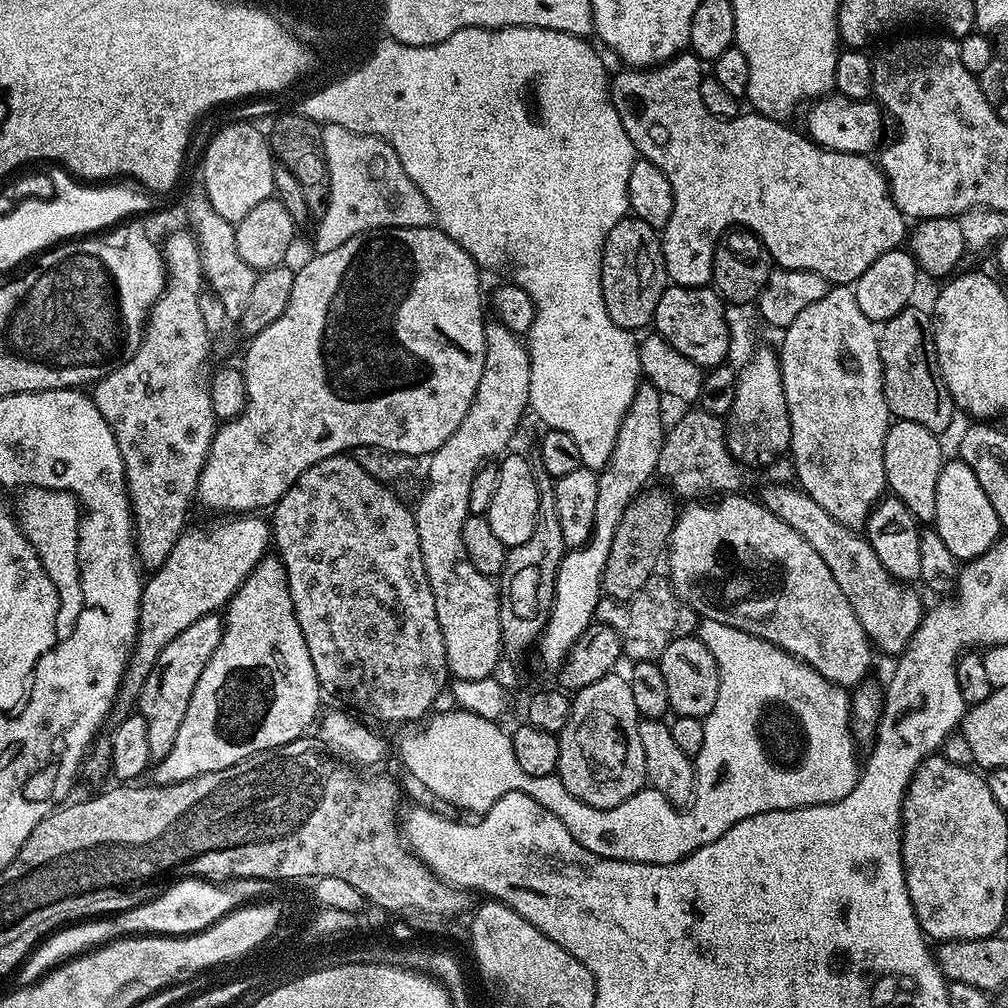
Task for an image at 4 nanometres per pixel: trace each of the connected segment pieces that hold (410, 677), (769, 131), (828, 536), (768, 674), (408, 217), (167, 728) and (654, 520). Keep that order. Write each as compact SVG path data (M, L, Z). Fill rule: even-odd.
M351 455L331 456L310 466L310 470L306 470L306 474L302 474L302 478L298 478L298 482L294 482L294 486L290 486L286 494L282 494L280 501L271 509L270 527L275 551L286 570L290 598L294 602L294 614L298 618L298 626L302 626L302 638L306 638L310 662L314 662L314 674L318 674L321 689L325 693L333 692L338 699L353 704L357 713L369 712L380 720L404 724L407 720L423 721L433 711L432 703L443 692L445 695L449 687L450 673L446 662L446 642L442 642L442 626L438 626L438 610L434 610L434 594L430 590L426 566L422 562L422 546L418 542L416 518L413 509L409 505L407 508L392 490L389 485L370 478L370 474L366 474L366 470L362 470L362 466L358 466L358 462L352 459Z
M685 50L679 56L674 56L671 60L667 60L665 64L657 64L655 68L624 70L628 72L620 72L617 76L615 73L610 80L612 101L618 110L618 118L622 118L622 126L626 126L626 134L630 138L630 142L636 147L637 153L643 159L649 160L654 166L658 166L658 170L662 170L662 174L668 179L672 187L674 210L672 211L670 222L666 222L666 226L662 230L660 245L664 255L666 274L675 287L703 288L711 281L712 255L716 253L721 236L733 226L739 226L748 229L749 232L755 232L769 257L780 268L793 268L794 270L813 272L822 278L826 278L829 285L832 286L848 286L853 283L854 272L844 268L844 263L851 256L856 256L860 252L858 268L860 272L865 272L870 266L870 262L874 262L874 258L882 258L882 254L899 248L905 243L905 217L901 216L900 211L896 209L896 203L892 201L892 195L888 189L888 179L884 177L884 173L880 171L873 161L872 164L868 161L871 159L867 155L859 152L846 154L845 152L835 152L829 148L822 148L819 144L813 144L803 131L795 132L794 129L787 128L787 123L774 120L770 116L761 116L759 114L747 116L747 114L741 114L735 116L732 120L714 118L714 114L710 114L706 110L706 106L702 106L702 94L700 93L702 71L700 72L700 68L702 68L701 61L696 59L693 52Z
M776 484L765 490L762 502L775 516L782 518L786 526L798 530L798 534L802 534L802 538L806 538L806 542L818 550L822 562L830 566L834 582L838 582L842 594L846 594L846 602L854 606L854 614L858 614L858 622L862 622L869 641L879 651L881 648L893 654L903 652L908 647L908 640L918 630L926 611L926 604L920 601L919 594L912 589L915 587L893 578L890 570L878 562L878 554L874 554L867 539L859 531L842 526L842 522L830 518L830 514L826 514L826 510L822 510L822 506L818 506L818 502L814 502L814 498L810 498L803 488Z
M701 619L698 624L698 639L704 643L706 650L710 650L710 654L714 654L714 662L718 662L720 685L714 710L703 717L706 739L702 741L702 750L698 750L694 757L694 795L690 806L683 810L677 810L667 798L648 786L613 808L586 806L586 802L574 798L570 790L562 786L559 776L526 774L526 770L518 766L518 758L514 758L511 735L507 731L504 733L497 721L487 720L459 707L454 712L437 711L427 723L420 726L425 728L410 733L401 742L402 768L423 781L423 785L436 796L437 801L444 801L453 809L461 808L464 812L483 814L490 810L490 806L494 806L494 802L498 802L498 798L511 792L525 792L546 810L550 810L550 814L554 814L554 818L558 818L558 822L562 822L562 826L566 826L566 830L570 830L570 834L574 834L576 841L586 846L586 850L602 858L639 864L673 864L685 860L691 852L722 838L722 834L726 834L730 826L746 818L754 818L754 814L837 804L842 798L846 798L846 794L850 794L860 781L862 771L861 761L856 761L858 745L852 736L852 702L849 693L822 678L818 670L804 664L797 656L791 656L786 650L754 634L746 634L734 626ZM764 700L785 700L792 704L792 708L796 708L796 712L804 716L808 740L802 734L802 720L794 718L794 714L788 714L782 718L774 718L774 722L770 724L764 724L762 738L759 742L756 741L756 712L760 704L764 704Z
M325 124L322 128L322 142L328 163L328 207L325 208L320 229L316 232L316 252L334 250L342 246L342 242L350 242L350 238L361 236L364 232L374 232L381 228L427 228L433 223L430 202L418 190L418 186L402 170L402 162L398 162L398 154L386 141L377 136L367 136L354 130L346 130L346 126Z
M219 615L203 616L198 622L190 622L174 642L166 642L162 654L158 654L138 701L138 715L146 718L146 732L150 738L149 761L164 760L166 754L170 754L174 738L178 738L178 726L182 726L182 718L186 718L190 694L194 694L194 686L198 686L198 678L202 670L206 670L206 662L210 662L210 654L214 654L223 633L224 622Z
M652 486L641 492L634 498L634 502L630 502L630 506L626 506L626 514L622 514L622 522L614 534L614 542L610 545L610 558L606 558L604 571L602 592L609 600L627 602L634 598L640 593L642 586L646 586L648 579L657 575L659 568L656 567L659 564L661 567L665 559L676 525L678 504L671 491L660 488Z

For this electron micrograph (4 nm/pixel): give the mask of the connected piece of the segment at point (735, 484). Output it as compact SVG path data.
M699 406L685 412L688 413L678 417L673 428L671 425L665 431L662 454L658 454L656 476L664 479L663 483L684 502L696 502L717 494L739 493L743 489L740 487L744 484L745 469L728 449L725 421Z

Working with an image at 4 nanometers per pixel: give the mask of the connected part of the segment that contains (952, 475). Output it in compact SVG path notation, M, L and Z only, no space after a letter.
M959 458L945 459L938 474L934 514L934 530L940 535L942 542L946 542L950 554L954 554L958 562L976 560L1001 539L1002 529L998 522L998 514L994 514L994 506L990 506L986 490L982 490L974 470L970 470L970 466L966 466L966 462Z

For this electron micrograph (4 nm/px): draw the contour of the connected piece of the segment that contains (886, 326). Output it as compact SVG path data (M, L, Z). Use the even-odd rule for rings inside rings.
M917 306L902 309L894 318L883 321L879 329L880 361L884 367L884 397L888 403L889 413L896 420L918 422L918 426L926 426L926 430L937 434L944 431L952 424L952 415L957 415L958 409L952 403L952 395L936 366L936 343L932 333L931 315Z

